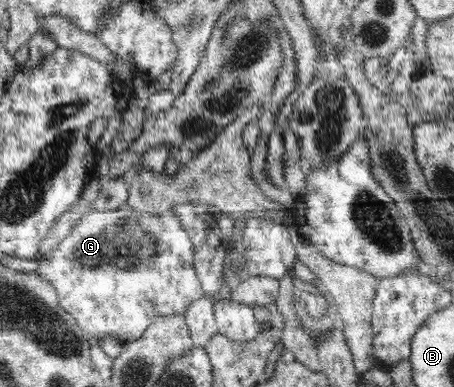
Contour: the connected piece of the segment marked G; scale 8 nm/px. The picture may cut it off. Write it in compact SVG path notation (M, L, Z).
M127 205L123 208L113 209L113 211L91 211L87 215L81 217L81 221L75 225L73 233L62 241L57 249L54 249L50 254L40 257L40 262L37 268L37 273L47 281L53 284L58 295L59 304L67 310L81 326L81 329L94 337L95 339L104 338L105 336L114 335L115 338L121 340L123 345L131 343L136 339L144 336L144 331L153 323L153 320L159 316L184 315L191 306L191 303L200 297L203 297L201 282L196 274L195 266L193 265L194 249L191 238L188 233L182 228L178 217L171 210L166 213L145 213L141 211L133 211Z

